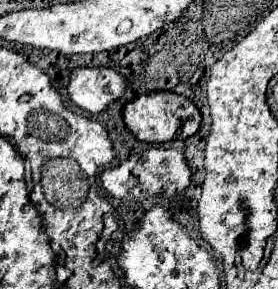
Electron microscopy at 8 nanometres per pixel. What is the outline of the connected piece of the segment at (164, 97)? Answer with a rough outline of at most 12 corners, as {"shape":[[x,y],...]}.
{"shape":[[154,91],[124,107],[146,143],[188,139],[202,113],[182,95]]}

